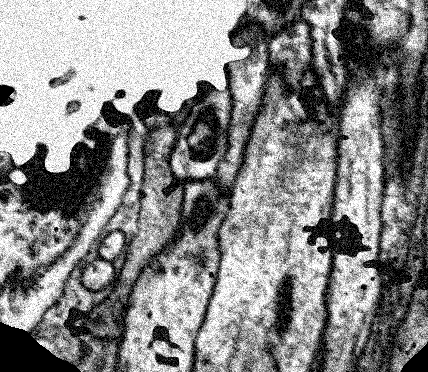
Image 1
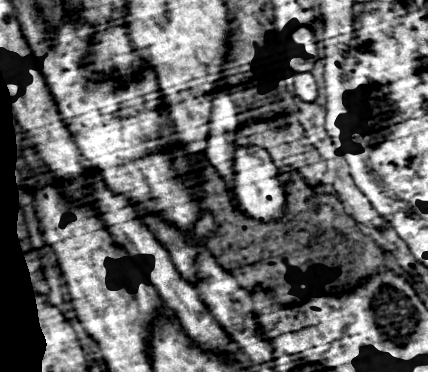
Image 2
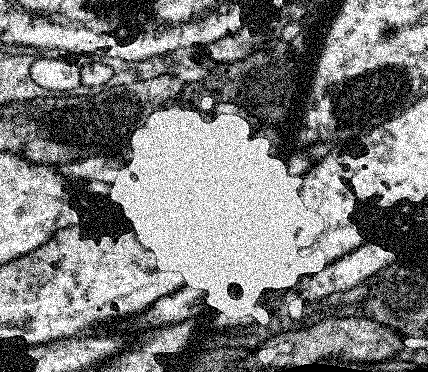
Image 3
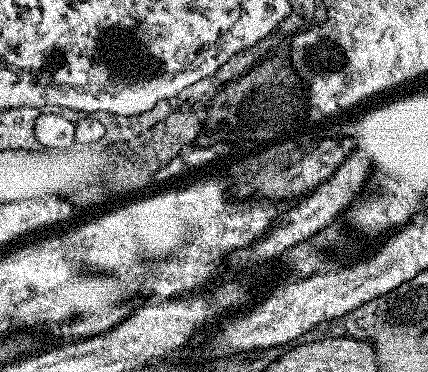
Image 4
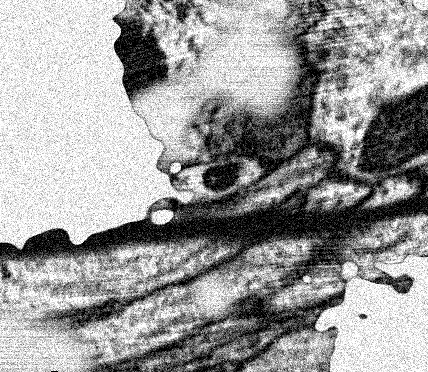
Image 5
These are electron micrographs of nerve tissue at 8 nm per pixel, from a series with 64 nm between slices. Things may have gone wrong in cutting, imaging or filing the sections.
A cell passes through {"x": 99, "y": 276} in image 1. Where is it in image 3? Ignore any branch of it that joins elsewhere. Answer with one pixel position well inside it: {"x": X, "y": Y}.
{"x": 55, "y": 76}

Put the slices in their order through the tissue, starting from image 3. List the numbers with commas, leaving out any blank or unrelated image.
3, 2, 4, 5, 1

